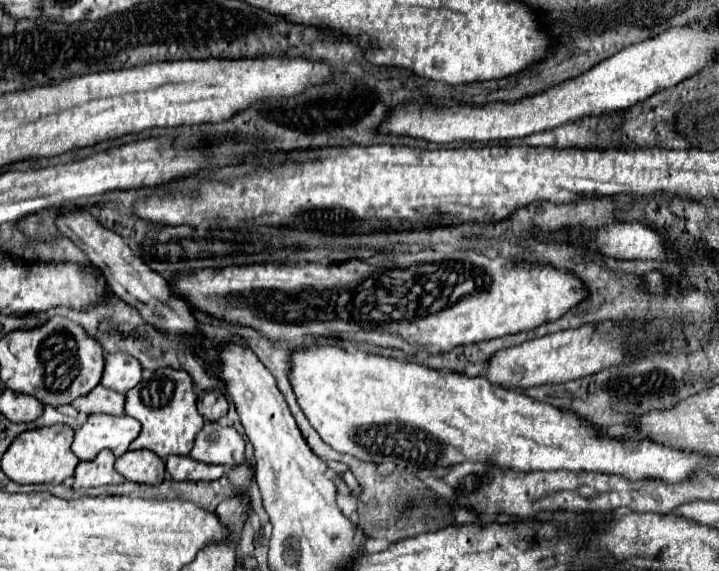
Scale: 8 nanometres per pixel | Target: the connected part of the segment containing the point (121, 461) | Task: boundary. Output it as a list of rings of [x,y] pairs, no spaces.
[[[128,450],[116,460],[116,470],[130,482],[162,484],[164,482],[164,460],[150,450]]]

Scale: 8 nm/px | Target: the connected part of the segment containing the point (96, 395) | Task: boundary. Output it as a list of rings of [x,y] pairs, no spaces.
[[[98,384],[90,394],[80,396],[72,402],[72,406],[78,412],[84,414],[112,414],[112,416],[122,416],[124,414],[124,394],[112,392]]]

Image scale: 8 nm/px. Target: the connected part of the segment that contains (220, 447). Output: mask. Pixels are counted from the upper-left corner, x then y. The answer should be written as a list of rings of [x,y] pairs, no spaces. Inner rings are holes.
[[[206,422],[200,434],[196,436],[196,444],[190,456],[204,464],[234,466],[244,460],[244,440],[230,426]]]

